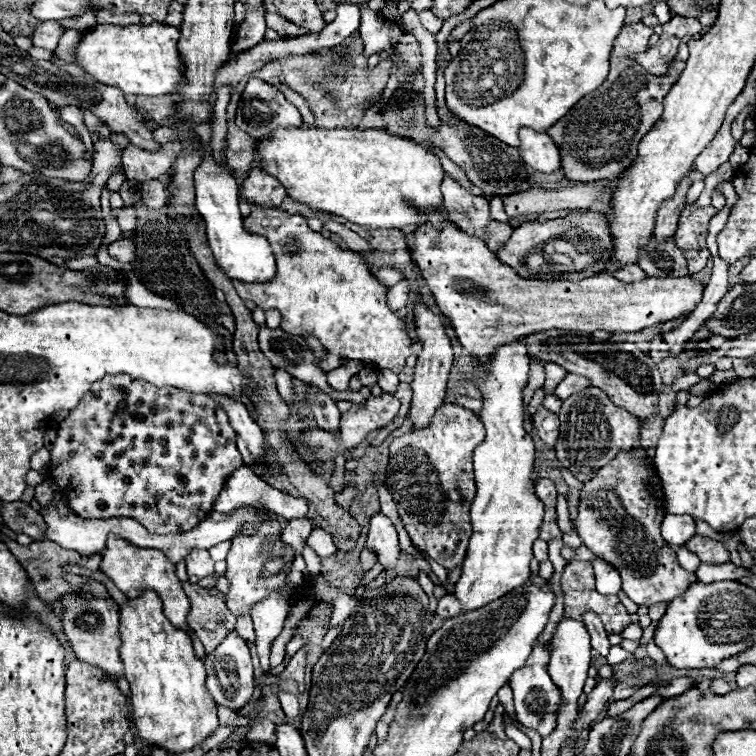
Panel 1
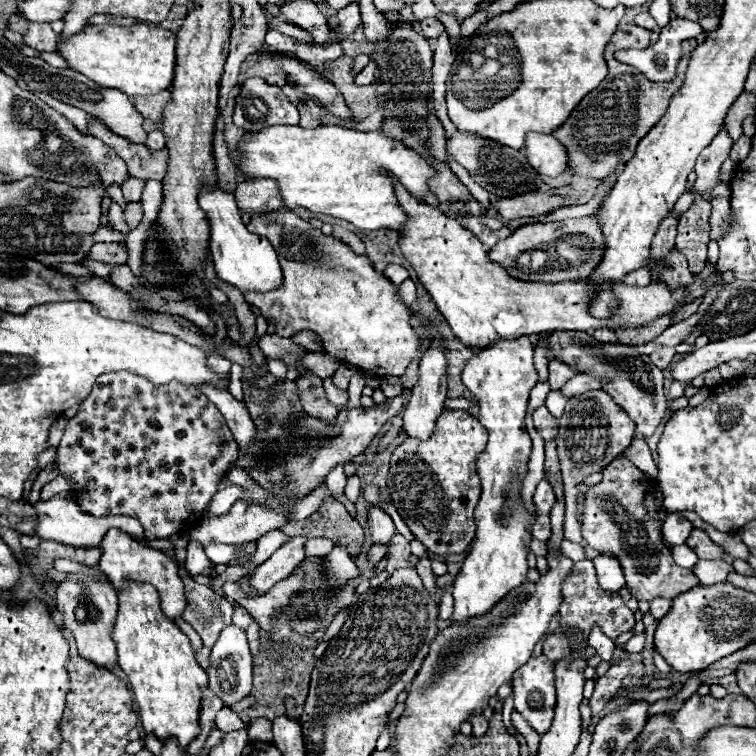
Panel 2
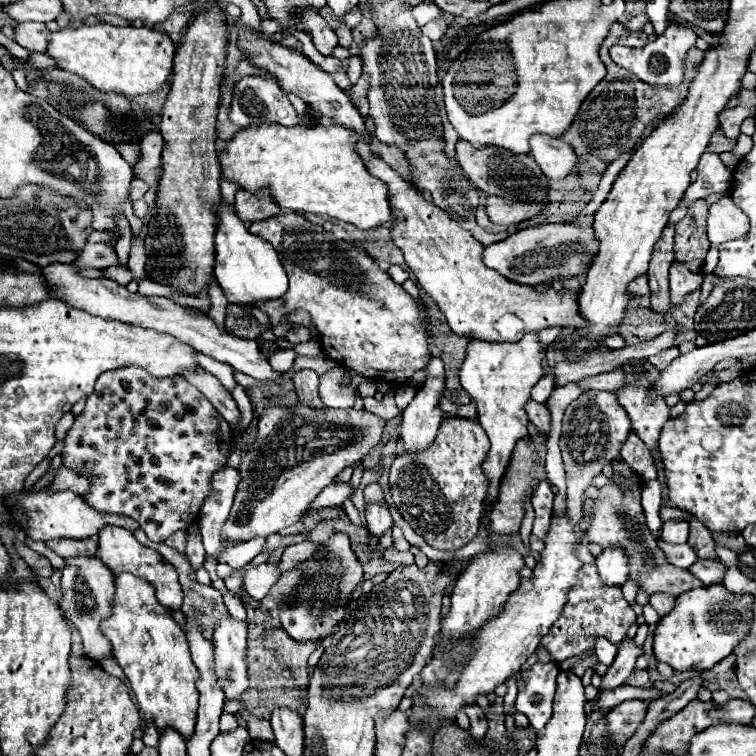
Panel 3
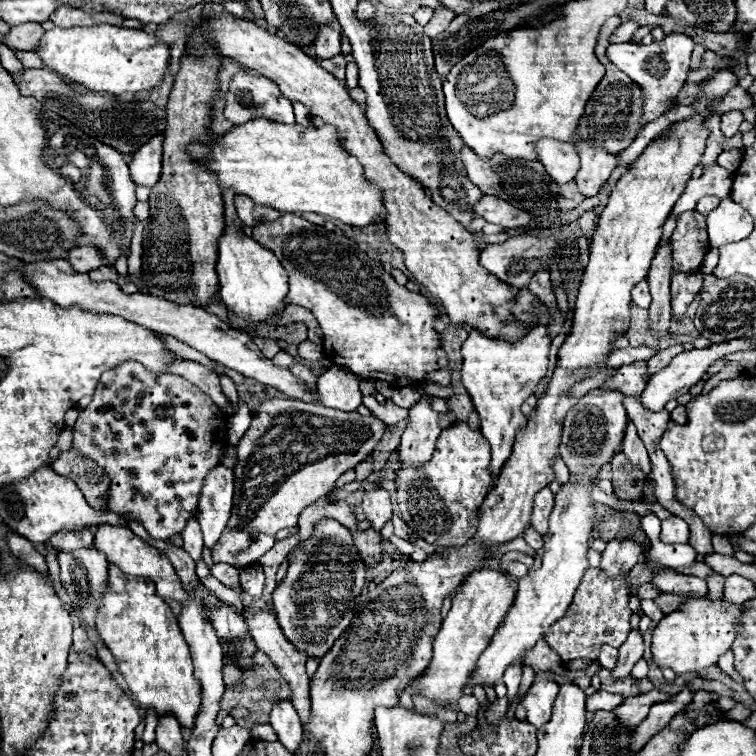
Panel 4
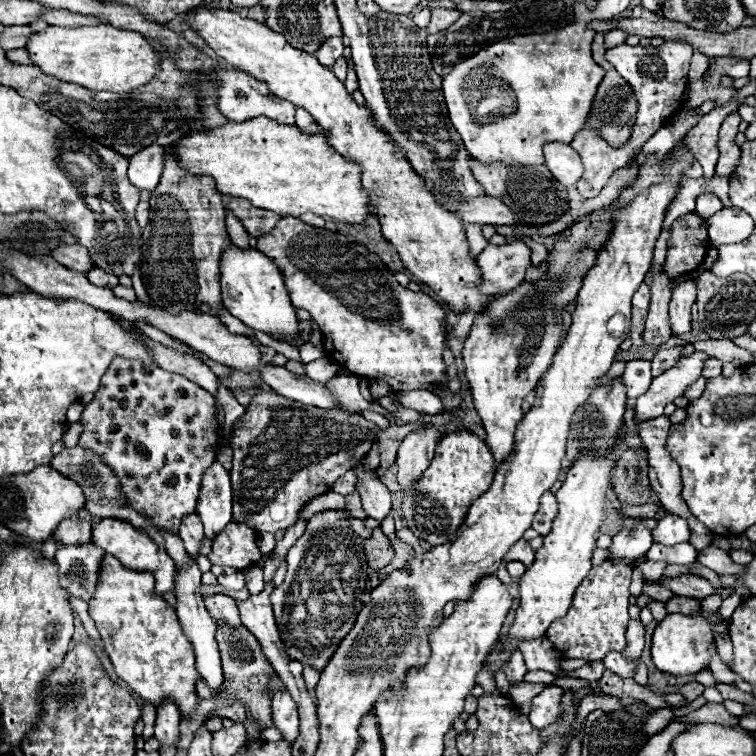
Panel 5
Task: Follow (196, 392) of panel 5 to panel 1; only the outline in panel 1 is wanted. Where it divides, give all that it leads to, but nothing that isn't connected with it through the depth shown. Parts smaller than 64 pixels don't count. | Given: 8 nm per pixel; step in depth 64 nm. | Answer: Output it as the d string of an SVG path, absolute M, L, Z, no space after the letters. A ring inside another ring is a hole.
M116 374L94 382L80 404L60 422L46 478L56 482L64 500L80 518L128 516L152 534L182 534L210 516L224 482L240 466L244 462L236 448L236 432L216 400L206 394L186 394L172 386L156 388L126 374Z

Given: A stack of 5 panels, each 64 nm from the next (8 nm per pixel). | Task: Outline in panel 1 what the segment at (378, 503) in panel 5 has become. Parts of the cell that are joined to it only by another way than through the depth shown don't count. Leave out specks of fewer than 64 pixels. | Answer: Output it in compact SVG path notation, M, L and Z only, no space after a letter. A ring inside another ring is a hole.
M384 514L372 516L370 532L366 538L366 548L378 556L378 564L382 564L384 570L390 570L398 564L398 556L400 556L398 532Z

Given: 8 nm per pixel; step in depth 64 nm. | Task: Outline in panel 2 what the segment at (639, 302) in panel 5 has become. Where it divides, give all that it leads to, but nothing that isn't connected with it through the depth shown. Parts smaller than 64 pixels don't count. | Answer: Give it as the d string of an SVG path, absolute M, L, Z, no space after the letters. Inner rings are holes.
M640 268L640 270L634 270L634 272L628 272L628 276L624 276L624 280L628 286L648 286L650 282L650 274L648 270Z

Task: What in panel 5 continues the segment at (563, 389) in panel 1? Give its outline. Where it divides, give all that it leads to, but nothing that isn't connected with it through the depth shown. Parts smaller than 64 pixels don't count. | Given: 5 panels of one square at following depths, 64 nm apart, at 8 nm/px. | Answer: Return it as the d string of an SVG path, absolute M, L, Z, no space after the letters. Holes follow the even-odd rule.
M630 360L630 362L626 362L626 370L620 376L620 380L624 380L628 398L638 398L640 394L644 394L648 390L648 386L652 382L650 362L648 360Z

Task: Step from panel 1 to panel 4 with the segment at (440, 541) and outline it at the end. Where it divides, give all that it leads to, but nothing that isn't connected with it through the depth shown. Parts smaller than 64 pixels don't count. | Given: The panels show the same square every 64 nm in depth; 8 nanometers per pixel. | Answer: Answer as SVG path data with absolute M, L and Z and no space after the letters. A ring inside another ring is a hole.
M466 422L446 426L436 442L432 458L420 468L398 468L396 474L396 502L402 520L434 546L464 546L476 532L478 506L492 488L488 472L490 446L480 430L468 428Z

